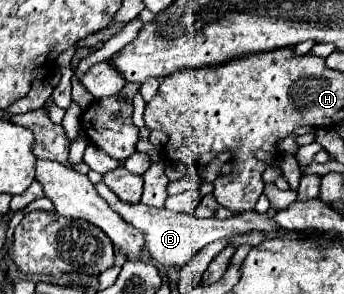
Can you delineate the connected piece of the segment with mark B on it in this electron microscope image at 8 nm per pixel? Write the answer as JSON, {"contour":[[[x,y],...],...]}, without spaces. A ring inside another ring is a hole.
{"contour":[[[103,182],[95,184],[95,190],[99,192],[99,196],[125,222],[129,222],[131,226],[135,226],[137,230],[143,232],[143,236],[145,236],[145,250],[149,252],[151,260],[159,262],[165,268],[183,268],[197,250],[201,250],[203,246],[215,242],[219,238],[247,234],[247,232],[263,232],[263,234],[269,234],[269,232],[275,232],[275,230],[281,228],[271,216],[259,214],[255,210],[243,212],[243,214],[237,214],[237,216],[231,216],[231,218],[225,218],[225,220],[217,220],[217,218],[205,220],[205,218],[197,218],[195,214],[177,214],[177,212],[169,212],[165,208],[161,208],[161,210],[159,208],[149,208],[145,204],[125,204],[121,200],[117,200],[113,196],[113,192],[109,192],[109,188],[105,188]]]}

